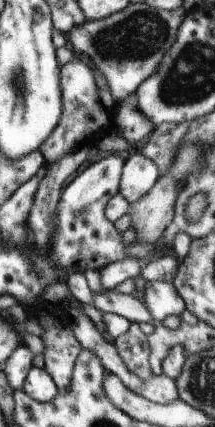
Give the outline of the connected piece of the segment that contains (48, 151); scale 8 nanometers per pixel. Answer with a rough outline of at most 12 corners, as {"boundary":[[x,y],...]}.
{"boundary":[[85,59],[61,65],[60,120],[39,148],[50,164],[115,131]]}

